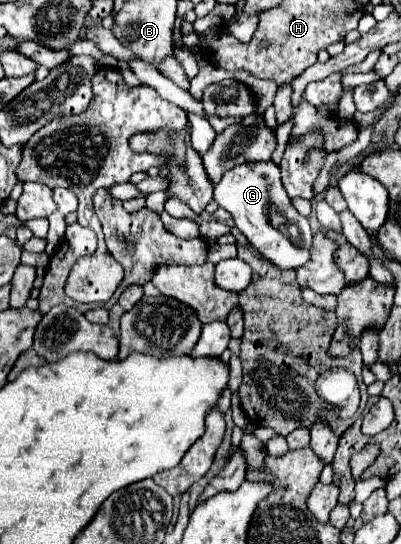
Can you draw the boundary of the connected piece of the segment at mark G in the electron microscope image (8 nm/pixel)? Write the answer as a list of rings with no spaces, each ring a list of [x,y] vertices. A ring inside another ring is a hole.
[[[241,163],[231,171],[225,171],[221,181],[215,185],[215,195],[219,207],[233,215],[237,229],[249,239],[249,243],[275,267],[297,269],[309,259],[311,229],[307,217],[303,217],[285,193],[281,183],[281,169],[275,163]],[[273,209],[273,213],[271,213]]]

